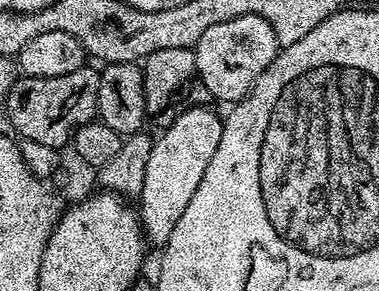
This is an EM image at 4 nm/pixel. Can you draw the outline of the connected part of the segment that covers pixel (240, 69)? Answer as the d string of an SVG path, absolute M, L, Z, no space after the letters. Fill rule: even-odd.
M238 16L238 20L225 20L222 24L214 24L206 28L202 40L198 40L194 47L196 52L196 78L207 89L213 99L220 102L235 104L242 98L247 98L252 85L266 72L266 68L275 60L278 53L278 43L274 28L262 20L262 16Z

